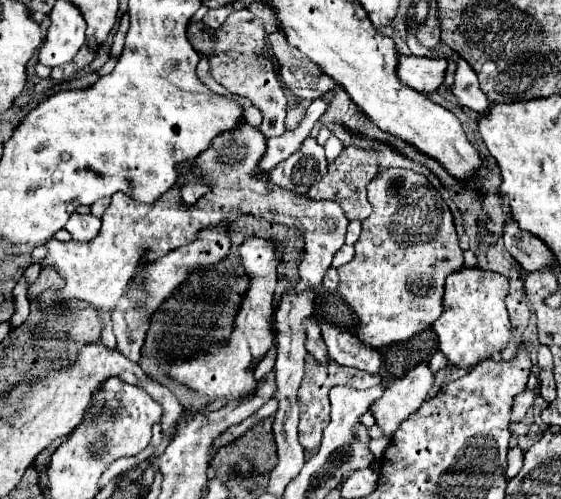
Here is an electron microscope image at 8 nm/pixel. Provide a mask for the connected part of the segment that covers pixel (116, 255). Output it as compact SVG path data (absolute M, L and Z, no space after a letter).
M248 121L246 123L238 123L232 131L224 131L222 135L214 137L212 145L204 153L200 153L198 159L192 161L192 167L186 167L186 169L194 169L196 177L202 177L202 181L206 181L210 185L210 191L206 195L202 195L194 205L184 205L182 203L178 185L172 187L166 195L162 195L160 199L156 199L156 203L150 203L150 205L148 203L140 203L140 201L136 201L136 199L132 199L132 197L128 197L124 193L118 193L118 195L112 195L112 203L110 203L110 207L102 215L102 229L98 231L98 235L92 241L80 243L80 241L72 239L68 243L62 243L58 239L48 239L44 243L44 247L48 249L48 253L44 257L44 265L56 267L58 275L68 285L68 295L74 297L74 299L88 301L100 313L100 319L102 319L102 343L106 343L106 347L114 347L116 345L116 337L114 337L114 331L112 331L114 329L112 311L116 307L116 301L126 291L126 287L128 287L128 283L130 283L138 263L142 261L144 251L148 251L148 259L164 257L168 251L178 249L178 247L188 245L190 241L194 241L196 233L200 229L210 227L210 225L218 225L226 217L230 221L234 221L238 215L250 213L250 215L258 215L258 217L264 217L264 219L270 219L270 221L276 221L276 223L282 223L282 225L298 227L304 233L304 251L306 251L306 255L304 255L304 259L300 263L298 291L312 289L316 293L322 293L322 277L324 277L326 269L332 263L332 255L344 245L348 219L342 213L340 205L330 201L330 199L318 199L316 201L316 199L310 199L306 195L286 191L284 187L268 189L268 185L270 185L268 173L266 175L258 175L258 165L260 165L260 159L262 159L262 151L266 151L266 137L256 127L252 127Z

